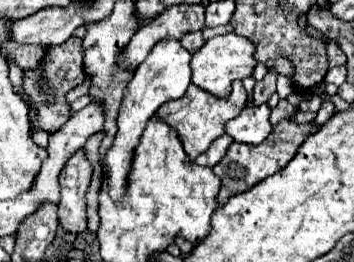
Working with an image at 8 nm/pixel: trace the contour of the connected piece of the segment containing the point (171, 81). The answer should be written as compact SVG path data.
M162 38L152 52L146 56L146 60L136 68L132 80L128 82L118 114L118 134L114 138L114 146L108 150L104 164L108 166L108 176L102 176L102 184L108 186L108 194L112 200L120 200L122 194L126 192L126 176L130 172L130 162L134 156L134 148L142 136L142 130L146 122L152 118L152 114L170 100L182 98L190 84L190 58L192 54L180 46L180 40L174 38Z

